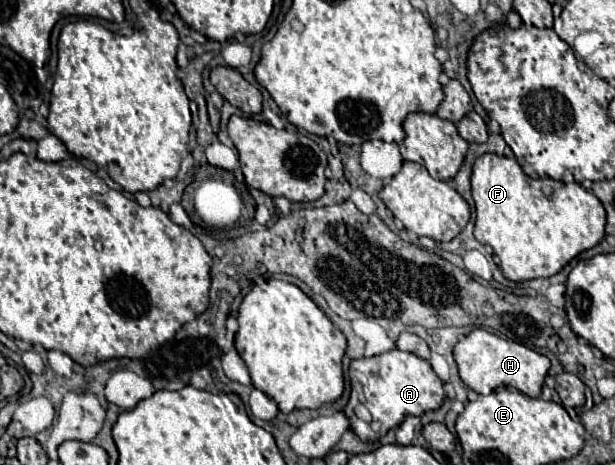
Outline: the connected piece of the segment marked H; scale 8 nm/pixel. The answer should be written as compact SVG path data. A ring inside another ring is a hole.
M475 328L471 334L459 340L453 350L453 356L459 366L461 380L477 394L491 394L499 386L511 386L531 398L539 398L545 376L551 366L547 356L513 340L503 340L483 328Z

